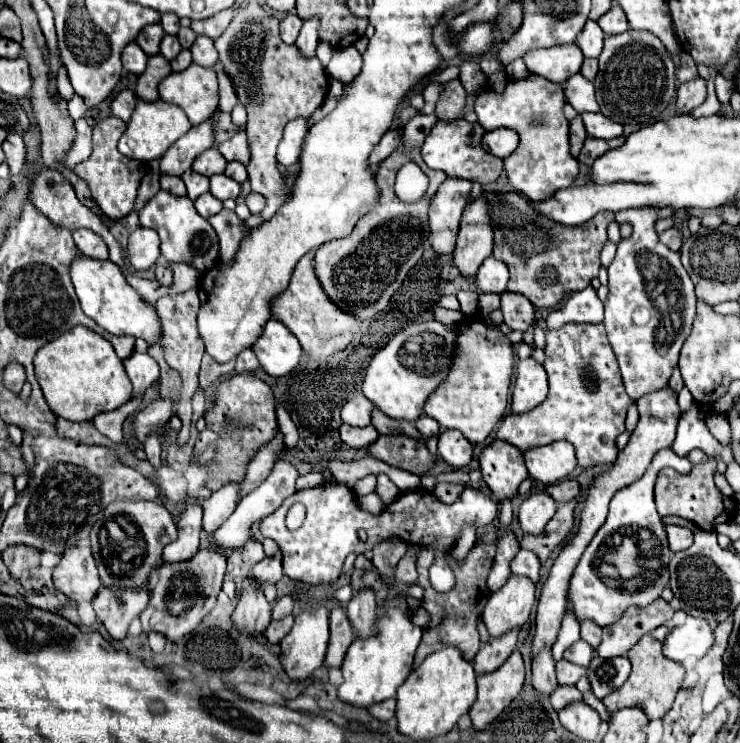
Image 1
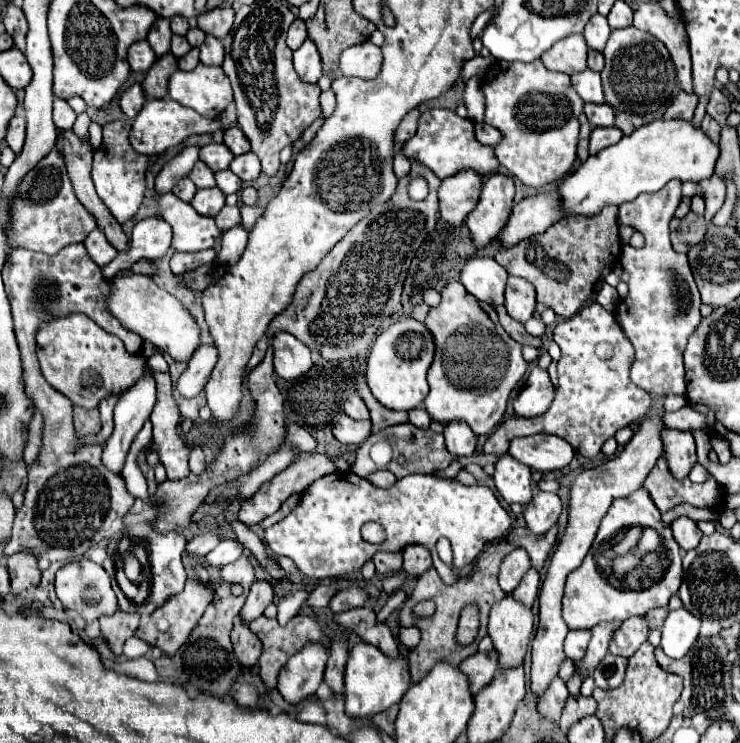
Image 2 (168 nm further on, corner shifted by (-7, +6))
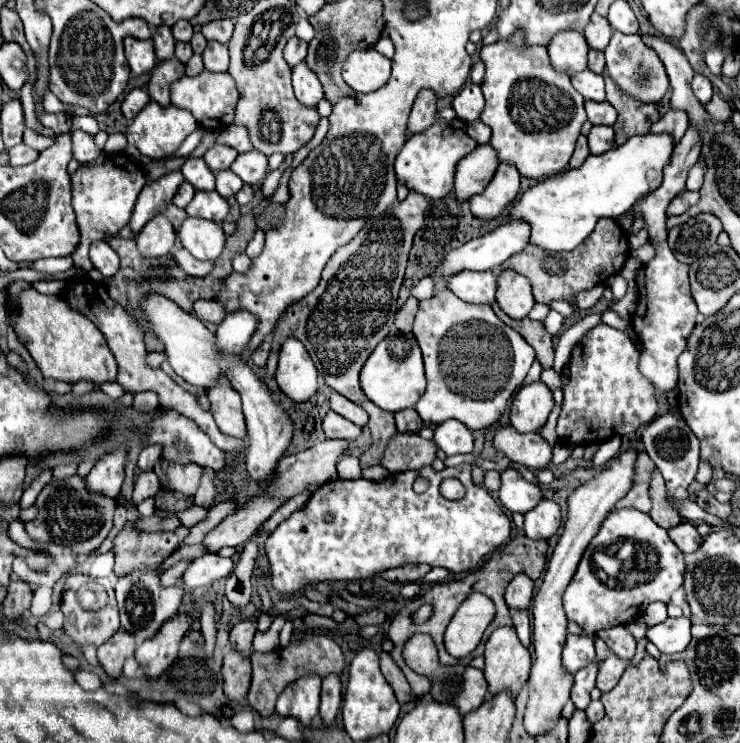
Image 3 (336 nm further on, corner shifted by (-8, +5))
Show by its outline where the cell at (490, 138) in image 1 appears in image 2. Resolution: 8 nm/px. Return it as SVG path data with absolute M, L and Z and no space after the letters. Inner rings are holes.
M475 124L475 136L485 146L495 146L499 144L499 140L503 140L501 132L489 124Z

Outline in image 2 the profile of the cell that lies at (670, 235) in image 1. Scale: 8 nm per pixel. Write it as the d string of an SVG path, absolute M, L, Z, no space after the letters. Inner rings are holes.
M689 212L685 218L671 220L671 244L677 252L687 254L689 246L699 244L705 236L705 220L695 212Z

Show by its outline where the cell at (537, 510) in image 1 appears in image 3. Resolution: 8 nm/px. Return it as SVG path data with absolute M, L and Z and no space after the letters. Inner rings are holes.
M540 501L524 515L524 533L530 539L550 539L560 529L560 507L554 501Z

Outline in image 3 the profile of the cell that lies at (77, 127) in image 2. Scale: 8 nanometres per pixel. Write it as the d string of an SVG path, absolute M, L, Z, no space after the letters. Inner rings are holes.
M72 131L72 141L74 141L72 157L80 165L88 163L88 161L92 161L92 159L96 159L100 155L100 151L94 145L94 139L88 133L84 133L84 131Z

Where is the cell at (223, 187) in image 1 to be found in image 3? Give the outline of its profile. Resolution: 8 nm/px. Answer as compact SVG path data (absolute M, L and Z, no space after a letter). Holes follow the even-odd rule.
M230 169L216 173L216 191L218 191L224 199L228 199L228 197L232 197L234 193L238 193L242 185L244 185L244 181L242 181L236 173L232 173Z

